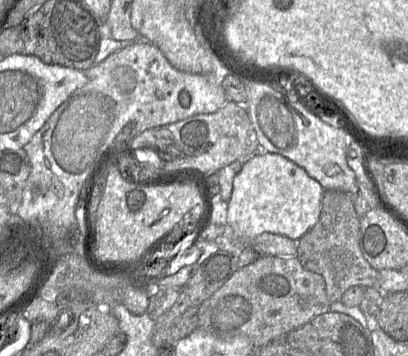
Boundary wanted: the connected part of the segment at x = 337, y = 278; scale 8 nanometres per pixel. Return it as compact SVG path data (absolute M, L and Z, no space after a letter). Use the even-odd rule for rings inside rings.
M324 190L319 220L297 241L296 258L306 270L323 277L330 303L340 301L344 292L352 286L377 288L379 271L372 268L362 255L359 228L360 217L355 211L351 194Z

